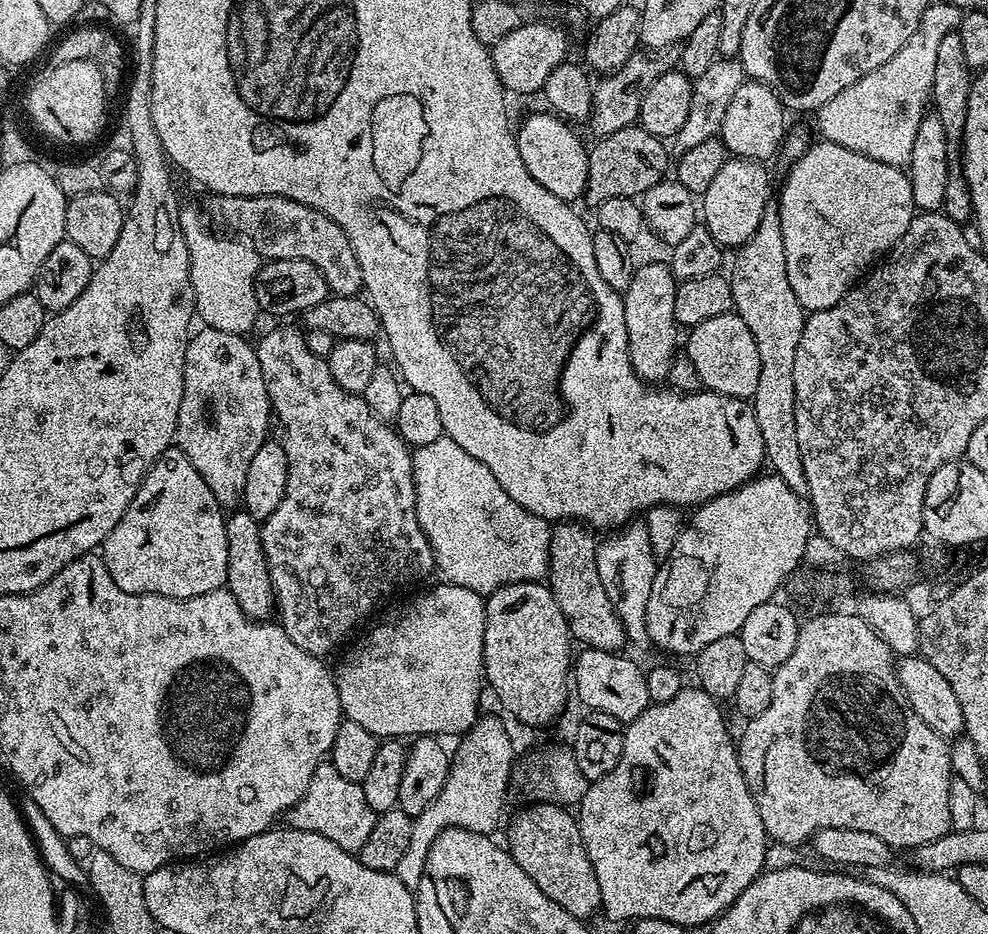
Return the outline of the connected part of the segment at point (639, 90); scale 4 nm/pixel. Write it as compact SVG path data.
M656 50L651 54L637 54L631 56L617 72L605 75L601 84L593 87L593 106L590 117L593 137L609 136L623 128L631 128L640 119L642 98L658 82L664 72L671 72L679 65L680 53L676 50Z

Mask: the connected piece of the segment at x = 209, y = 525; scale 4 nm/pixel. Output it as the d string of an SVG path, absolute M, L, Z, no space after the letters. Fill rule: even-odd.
M178 447L167 448L144 475L140 489L132 496L130 506L126 506L126 514L118 518L118 526L114 526L104 539L102 559L106 570L110 570L110 578L130 594L154 594L175 600L210 594L228 582L225 519L225 509L221 508L214 494L210 494L210 486L202 482L202 474L190 466L190 458L186 458Z

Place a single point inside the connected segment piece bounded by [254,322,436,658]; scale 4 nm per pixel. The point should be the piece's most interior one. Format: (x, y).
(346, 533)

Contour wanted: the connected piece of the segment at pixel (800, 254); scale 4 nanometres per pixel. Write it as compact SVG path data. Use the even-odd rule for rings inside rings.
M827 142L813 143L791 165L784 189L780 192L778 207L782 218L782 242L786 242L786 274L799 304L809 313L829 309L844 296L850 280L868 264L874 254L896 240L904 225L909 224L918 209L910 190L908 173L903 167L875 161Z

